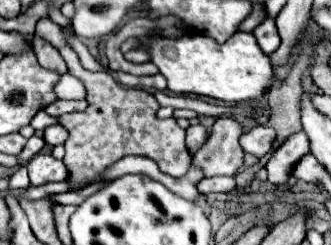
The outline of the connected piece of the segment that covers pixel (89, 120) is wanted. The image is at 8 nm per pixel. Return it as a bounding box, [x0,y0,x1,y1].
[36,19,192,187]

